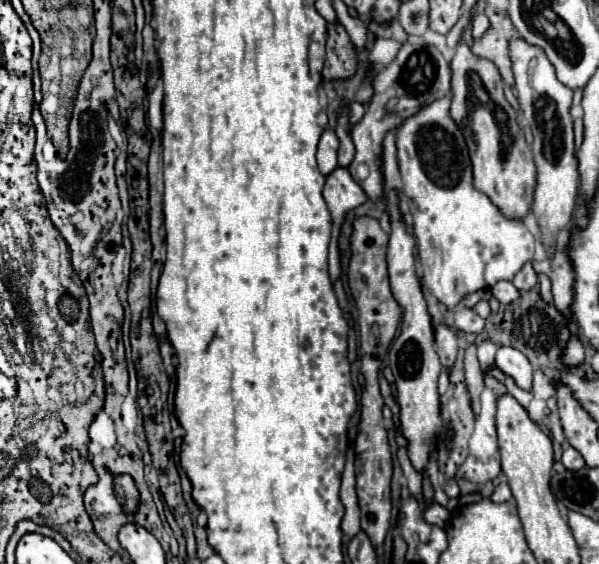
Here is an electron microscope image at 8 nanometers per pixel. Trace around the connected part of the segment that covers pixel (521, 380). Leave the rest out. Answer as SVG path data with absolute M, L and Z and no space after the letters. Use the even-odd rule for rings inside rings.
M499 347L497 357L495 357L495 365L499 371L509 375L517 387L531 391L533 367L531 367L529 359L525 359L525 355L521 355L521 351L517 351L513 347Z

